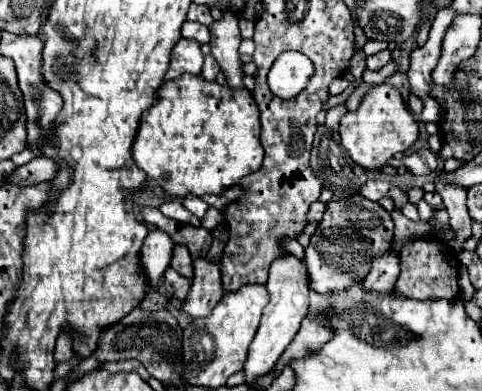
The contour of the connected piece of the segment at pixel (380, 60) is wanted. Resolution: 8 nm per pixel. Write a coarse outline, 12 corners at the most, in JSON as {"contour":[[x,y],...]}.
{"contour":[[390,49],[366,57],[368,69],[380,69],[390,61]]}

